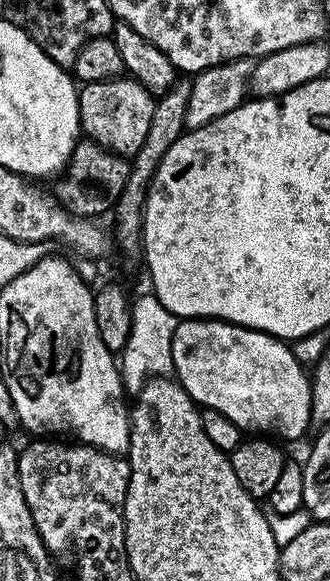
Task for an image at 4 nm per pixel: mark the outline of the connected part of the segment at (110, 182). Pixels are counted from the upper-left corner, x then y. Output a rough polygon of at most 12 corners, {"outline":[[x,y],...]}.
{"outline":[[78,138],[55,198],[70,215],[114,210],[130,160]]}

